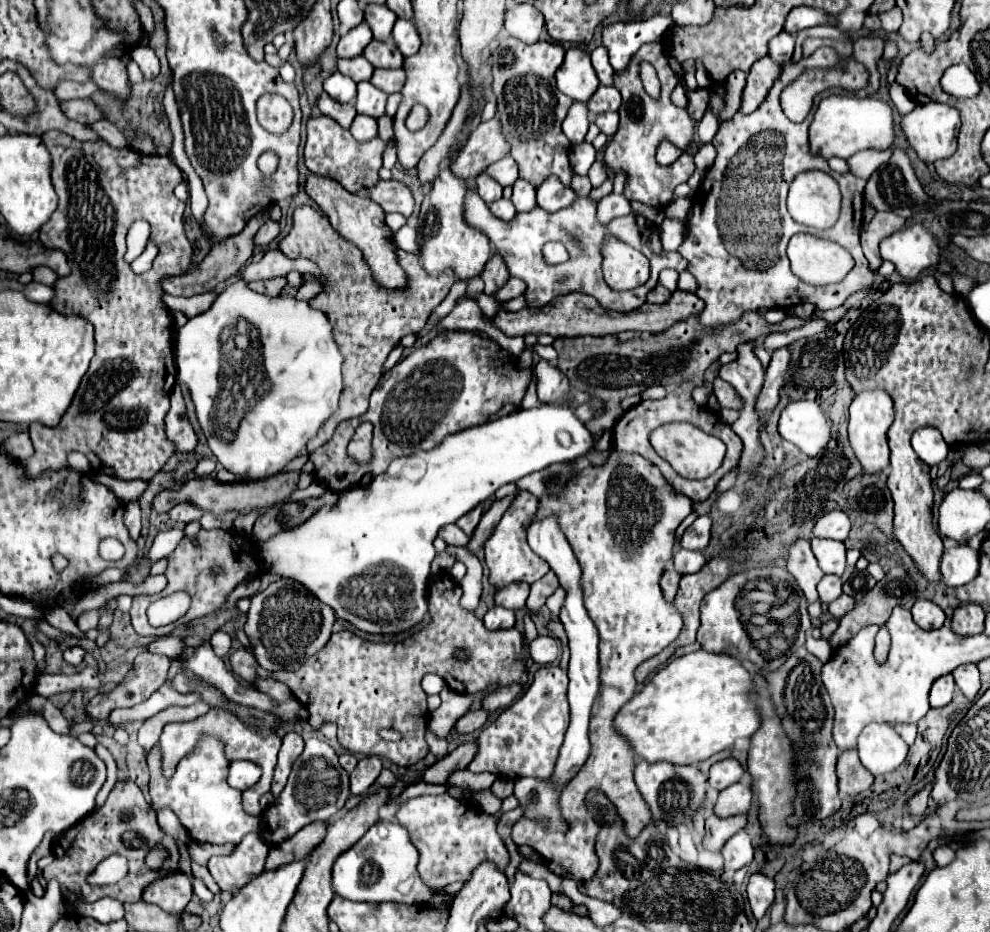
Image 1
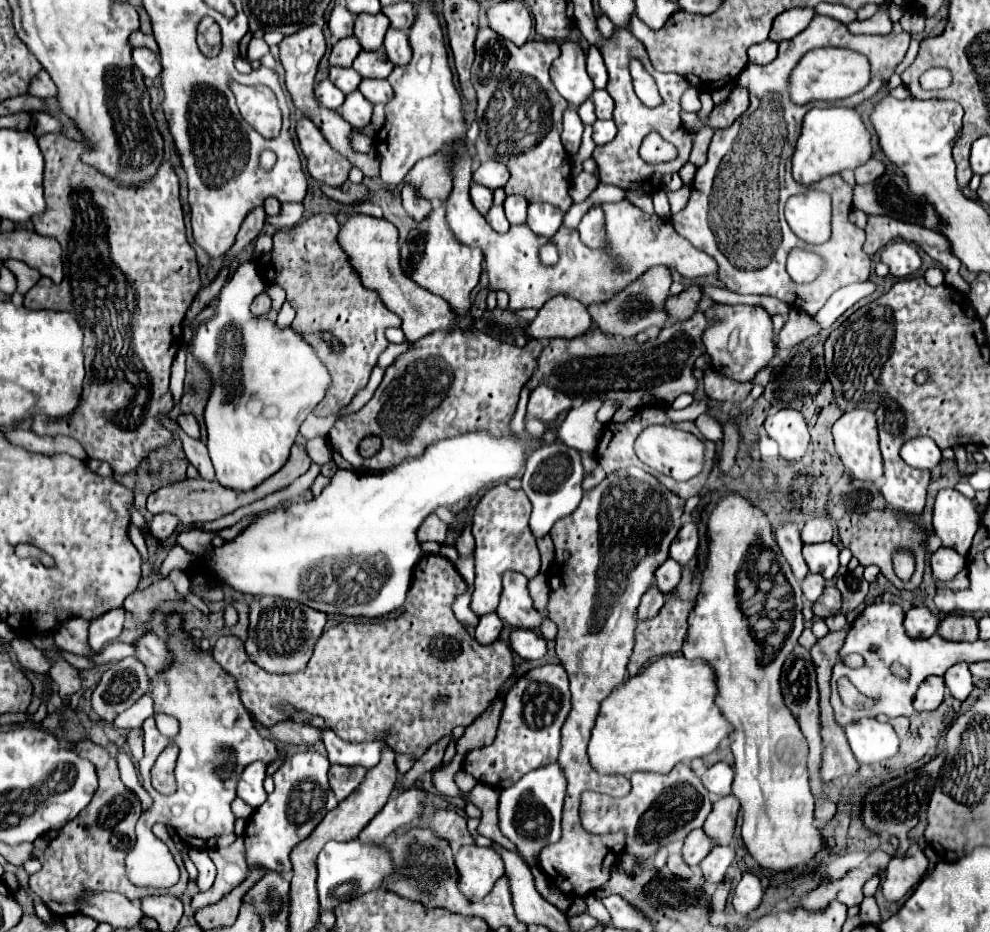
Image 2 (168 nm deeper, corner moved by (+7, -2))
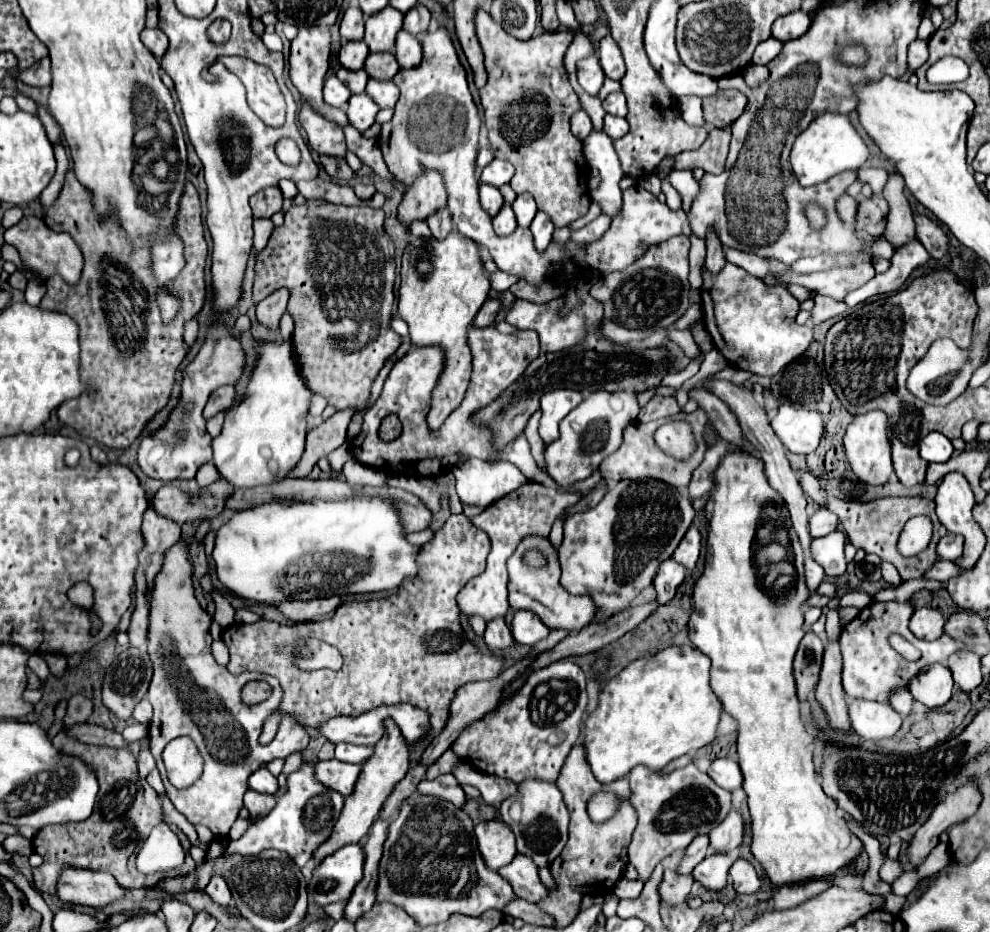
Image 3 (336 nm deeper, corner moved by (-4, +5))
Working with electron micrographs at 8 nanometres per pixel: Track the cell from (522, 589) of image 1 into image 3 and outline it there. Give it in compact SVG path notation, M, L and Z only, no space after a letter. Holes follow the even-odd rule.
M527 536L519 548L511 554L507 560L507 570L509 570L509 604L513 610L531 610L535 612L541 622L547 628L563 628L569 632L579 632L583 626L591 624L595 618L595 604L591 604L591 596L571 596L561 584L559 584L559 560L557 560L557 550L545 536ZM537 548L545 554L547 566L545 568L529 568L523 564L521 556L525 550Z

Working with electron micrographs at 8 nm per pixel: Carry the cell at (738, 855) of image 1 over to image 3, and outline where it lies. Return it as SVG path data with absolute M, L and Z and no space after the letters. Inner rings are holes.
M709 854L697 868L691 872L697 882L701 882L707 890L719 892L727 884L727 872L733 860L727 854Z

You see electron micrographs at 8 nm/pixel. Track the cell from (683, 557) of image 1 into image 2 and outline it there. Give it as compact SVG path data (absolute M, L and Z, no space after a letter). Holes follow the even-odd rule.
M666 559L658 569L656 569L656 585L660 587L662 593L672 591L682 579L682 565L674 563L674 559Z

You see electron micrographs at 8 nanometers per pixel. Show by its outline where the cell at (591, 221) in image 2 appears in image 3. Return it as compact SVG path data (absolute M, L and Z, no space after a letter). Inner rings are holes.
M601 214L601 216L597 216L593 222L589 222L587 226L583 226L581 230L575 230L575 232L571 234L571 240L573 240L573 244L577 244L577 246L587 246L587 244L599 240L599 238L607 232L609 226L611 226L611 218L605 216L605 214Z

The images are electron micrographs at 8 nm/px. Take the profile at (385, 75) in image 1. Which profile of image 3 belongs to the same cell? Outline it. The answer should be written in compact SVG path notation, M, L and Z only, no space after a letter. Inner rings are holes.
M369 80L367 82L367 94L375 100L379 108L395 108L399 100L399 88L393 82L379 82Z

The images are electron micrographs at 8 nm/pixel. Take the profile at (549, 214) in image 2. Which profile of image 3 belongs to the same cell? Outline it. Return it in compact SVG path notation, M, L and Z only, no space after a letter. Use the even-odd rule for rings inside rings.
M537 212L535 220L531 222L531 232L533 232L533 242L535 242L535 248L537 252L545 252L549 242L551 242L551 234L553 234L553 226L551 226L551 220L547 214L543 212Z

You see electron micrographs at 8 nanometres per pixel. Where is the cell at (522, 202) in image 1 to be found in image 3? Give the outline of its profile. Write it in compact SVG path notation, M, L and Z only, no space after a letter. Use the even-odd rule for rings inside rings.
M519 194L517 200L511 204L513 212L515 212L515 218L517 218L517 224L521 228L529 228L531 220L535 218L537 214L537 206L535 206L535 200L529 196L529 194Z

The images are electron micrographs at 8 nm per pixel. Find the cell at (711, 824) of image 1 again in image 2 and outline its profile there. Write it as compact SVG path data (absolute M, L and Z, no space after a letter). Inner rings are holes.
M704 829L692 831L692 833L686 837L686 843L684 843L684 851L682 851L684 861L686 861L688 865L698 865L698 863L710 853L712 845L714 845L714 843L712 843L712 837L708 837L708 835L704 833Z

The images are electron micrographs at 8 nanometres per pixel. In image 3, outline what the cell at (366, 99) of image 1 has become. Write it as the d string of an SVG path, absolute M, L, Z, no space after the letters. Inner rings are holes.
M363 92L363 94L355 94L349 98L349 108L347 108L347 120L351 126L355 126L361 134L375 122L375 114L379 112L379 108L375 106L375 102Z

